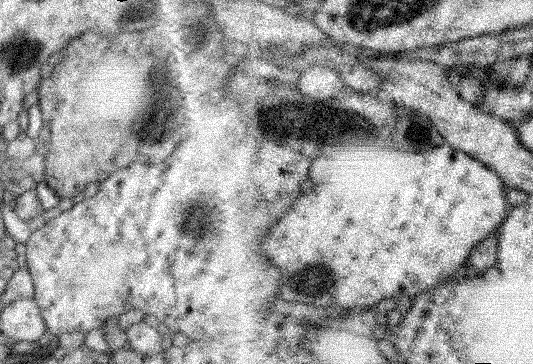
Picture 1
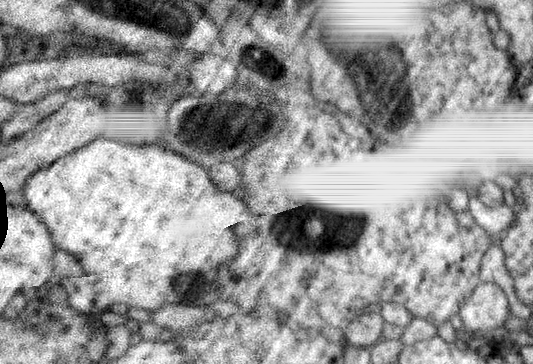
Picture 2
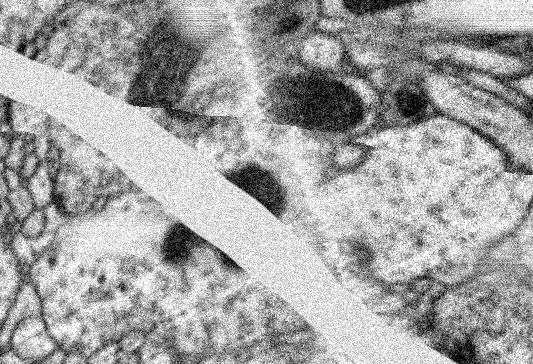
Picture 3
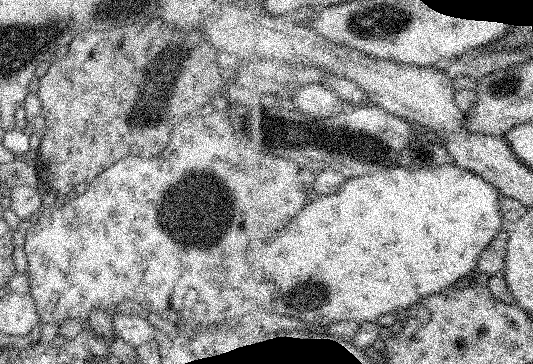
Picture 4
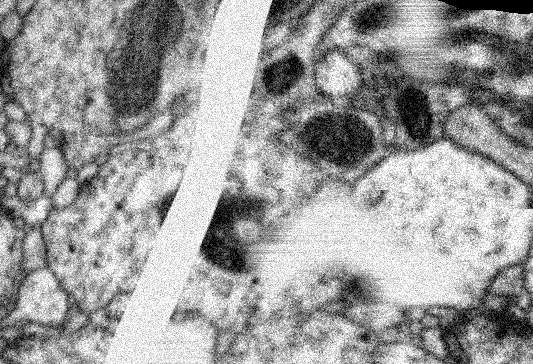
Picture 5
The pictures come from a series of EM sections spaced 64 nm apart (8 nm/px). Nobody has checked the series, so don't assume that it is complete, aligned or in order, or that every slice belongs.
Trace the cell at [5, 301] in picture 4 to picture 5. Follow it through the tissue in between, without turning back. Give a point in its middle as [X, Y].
[40, 299]

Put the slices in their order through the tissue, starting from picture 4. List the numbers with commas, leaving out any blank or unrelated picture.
4, 1, 3, 2, 5

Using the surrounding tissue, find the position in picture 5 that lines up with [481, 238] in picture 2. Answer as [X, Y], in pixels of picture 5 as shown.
[40, 230]

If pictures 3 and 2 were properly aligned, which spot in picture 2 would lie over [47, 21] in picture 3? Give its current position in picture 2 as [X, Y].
[495, 29]

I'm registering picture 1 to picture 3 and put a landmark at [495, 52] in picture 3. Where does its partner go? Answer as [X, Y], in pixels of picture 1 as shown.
[505, 63]

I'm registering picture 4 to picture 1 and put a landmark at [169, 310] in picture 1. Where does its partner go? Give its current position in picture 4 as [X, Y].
[166, 300]

